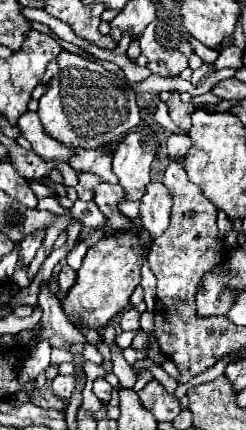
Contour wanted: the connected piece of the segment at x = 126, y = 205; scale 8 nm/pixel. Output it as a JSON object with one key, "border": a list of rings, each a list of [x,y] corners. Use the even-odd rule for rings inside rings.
{"border":[[[122,201],[122,205],[118,205],[118,211],[130,219],[138,219],[140,201]]]}

